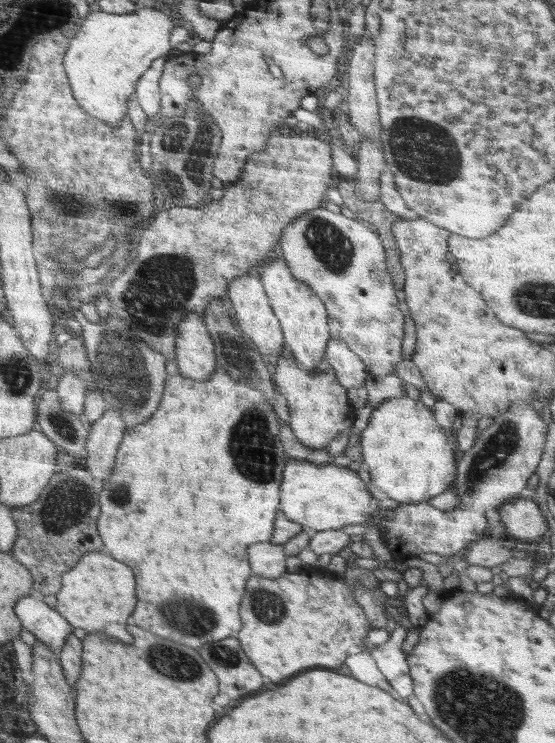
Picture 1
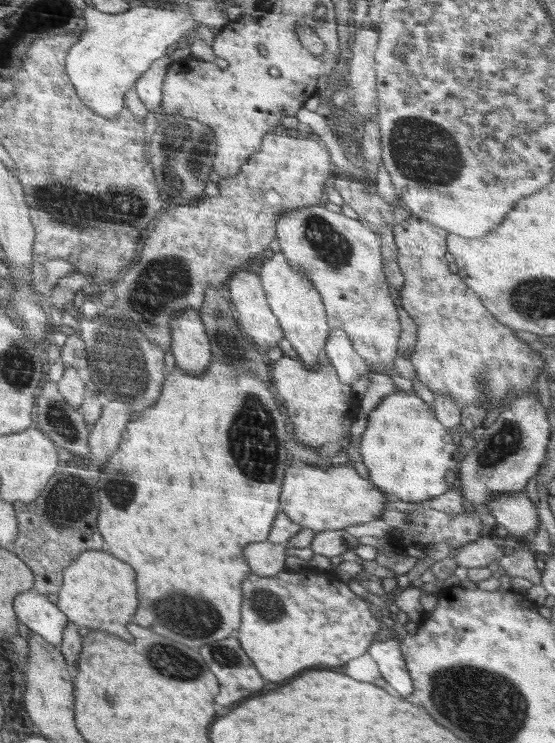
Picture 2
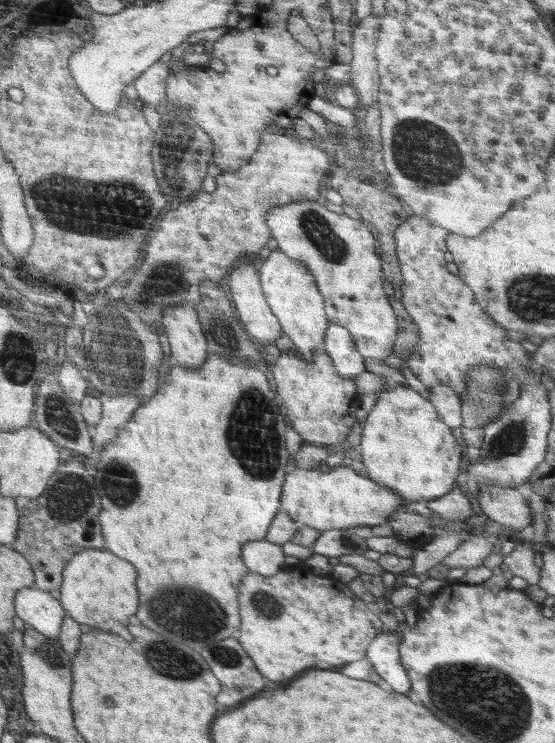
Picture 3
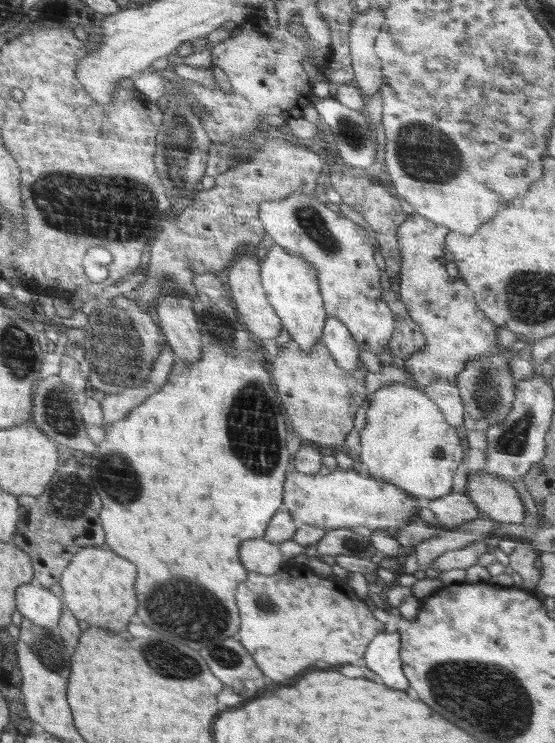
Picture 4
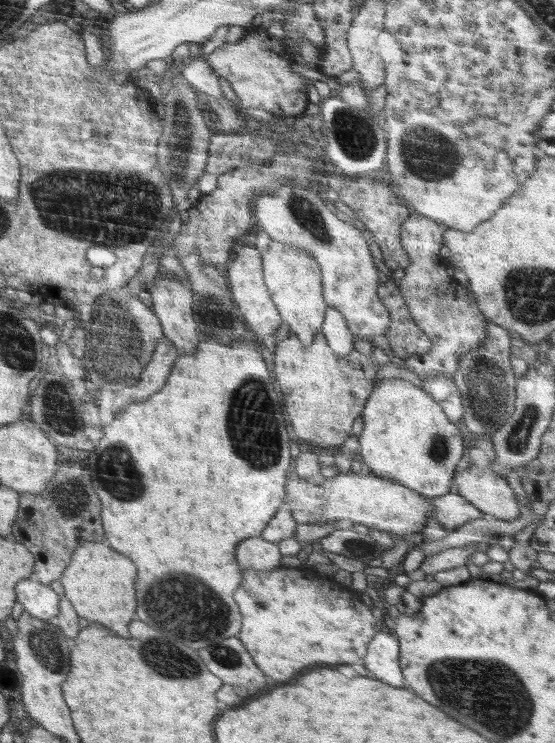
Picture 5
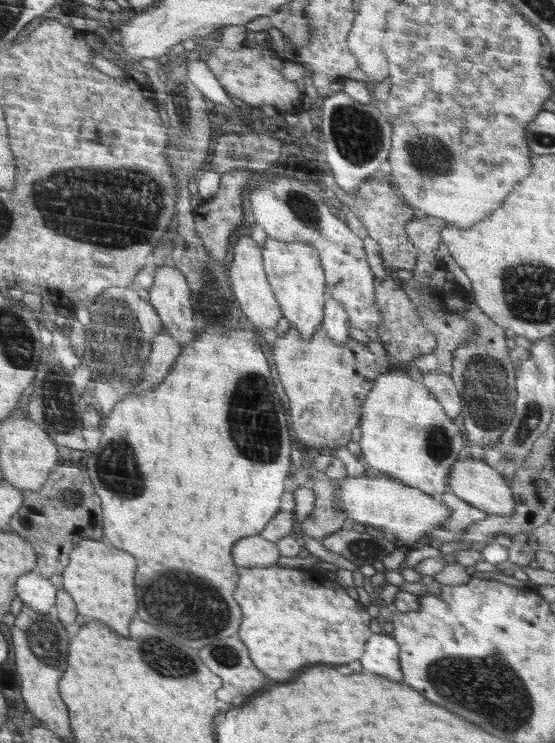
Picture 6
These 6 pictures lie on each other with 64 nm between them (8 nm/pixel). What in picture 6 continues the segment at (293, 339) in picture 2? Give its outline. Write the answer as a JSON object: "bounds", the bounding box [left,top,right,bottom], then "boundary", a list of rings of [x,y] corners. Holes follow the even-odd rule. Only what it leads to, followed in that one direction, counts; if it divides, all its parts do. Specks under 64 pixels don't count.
{"bounds":[262,238,327,341],"boundary":[[[267,238],[262,248],[263,268],[272,292],[275,293],[276,300],[279,301],[280,308],[283,308],[284,318],[289,320],[291,328],[294,328],[304,341],[310,341],[316,333],[316,328],[320,326],[320,320],[324,320],[326,311],[326,296],[324,290],[327,288],[326,274],[323,272],[322,262],[319,260],[319,252],[314,246],[302,244],[302,242],[284,242]]]}

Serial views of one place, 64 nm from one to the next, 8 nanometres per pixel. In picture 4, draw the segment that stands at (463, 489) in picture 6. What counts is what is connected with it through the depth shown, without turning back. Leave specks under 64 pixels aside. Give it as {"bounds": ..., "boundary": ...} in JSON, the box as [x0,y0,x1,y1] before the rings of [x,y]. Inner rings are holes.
{"bounds":[464,473,526,527],"boundary":[[[487,473],[468,474],[464,494],[474,502],[484,517],[500,523],[510,522],[512,527],[522,527],[526,508],[510,483],[493,478]]]}

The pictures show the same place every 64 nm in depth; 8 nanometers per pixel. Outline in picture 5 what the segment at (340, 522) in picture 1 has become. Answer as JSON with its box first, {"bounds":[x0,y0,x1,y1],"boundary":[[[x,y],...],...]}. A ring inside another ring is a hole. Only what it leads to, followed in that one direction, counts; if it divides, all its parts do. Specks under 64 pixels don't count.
{"bounds":[287,472,434,539],"boundary":[[[366,472],[354,474],[338,474],[334,478],[302,479],[296,475],[288,483],[287,509],[298,525],[334,524],[342,520],[351,520],[356,528],[368,530],[384,530],[396,539],[404,534],[422,532],[428,517],[434,517],[432,499],[395,481],[376,477]]]}

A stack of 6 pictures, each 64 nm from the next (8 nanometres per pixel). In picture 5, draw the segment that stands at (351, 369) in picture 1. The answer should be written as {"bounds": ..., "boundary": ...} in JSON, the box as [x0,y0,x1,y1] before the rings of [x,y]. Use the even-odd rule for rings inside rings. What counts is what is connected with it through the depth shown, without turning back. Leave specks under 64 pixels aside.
{"bounds":[323,308,354,360],"boundary":[[[328,308],[323,324],[323,336],[341,360],[348,358],[348,354],[354,350],[353,333],[347,328],[344,316],[336,308]]]}

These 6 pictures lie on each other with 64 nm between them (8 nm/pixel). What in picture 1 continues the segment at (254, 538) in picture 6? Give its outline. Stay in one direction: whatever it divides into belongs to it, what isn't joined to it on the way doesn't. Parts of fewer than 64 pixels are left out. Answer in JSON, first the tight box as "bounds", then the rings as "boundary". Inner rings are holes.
{"bounds":[248,541,286,578],"boundary":[[[271,541],[262,544],[252,544],[248,548],[251,571],[264,578],[278,578],[286,572],[282,545],[272,544]]]}

